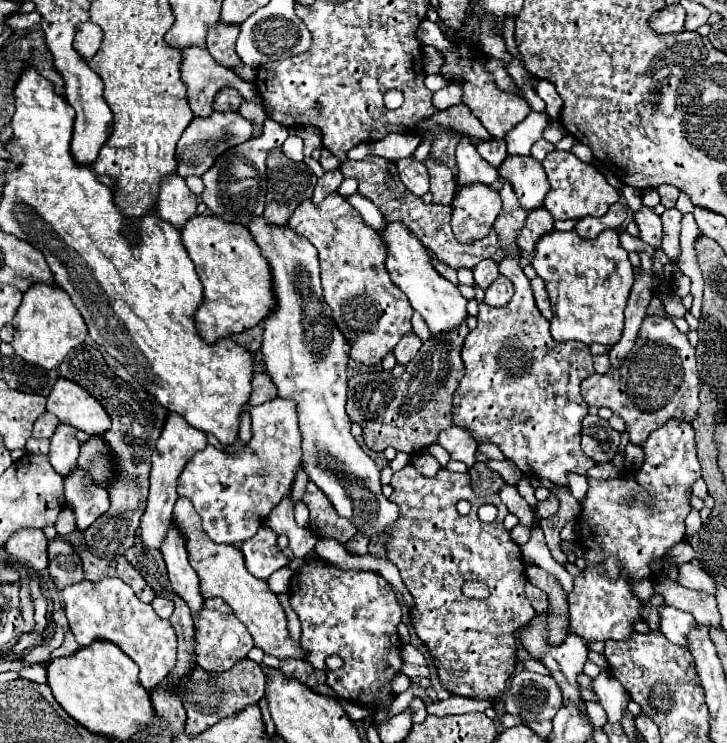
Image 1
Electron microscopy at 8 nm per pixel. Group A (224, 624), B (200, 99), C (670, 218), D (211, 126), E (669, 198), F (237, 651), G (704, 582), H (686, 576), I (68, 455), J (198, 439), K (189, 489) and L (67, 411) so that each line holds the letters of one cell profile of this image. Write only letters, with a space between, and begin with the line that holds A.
A F
B
C
D
E
G H
I
J
K
L

